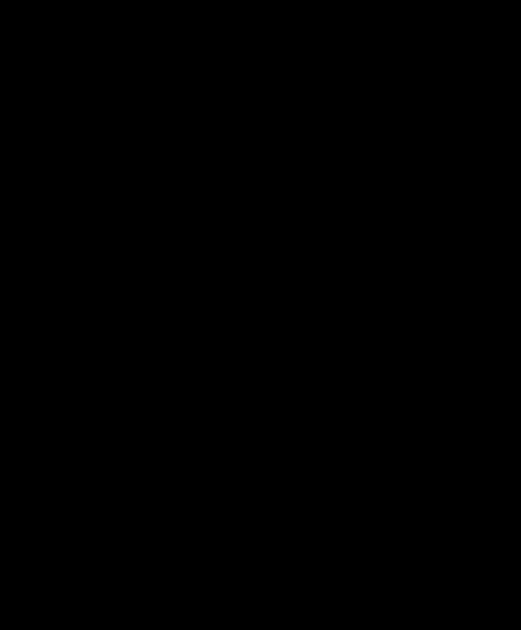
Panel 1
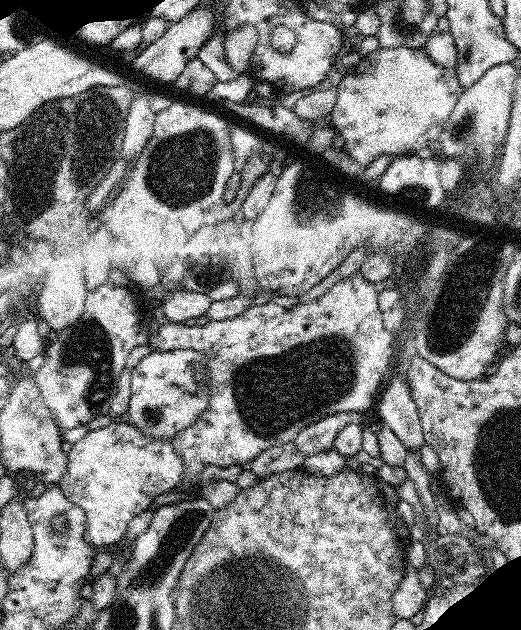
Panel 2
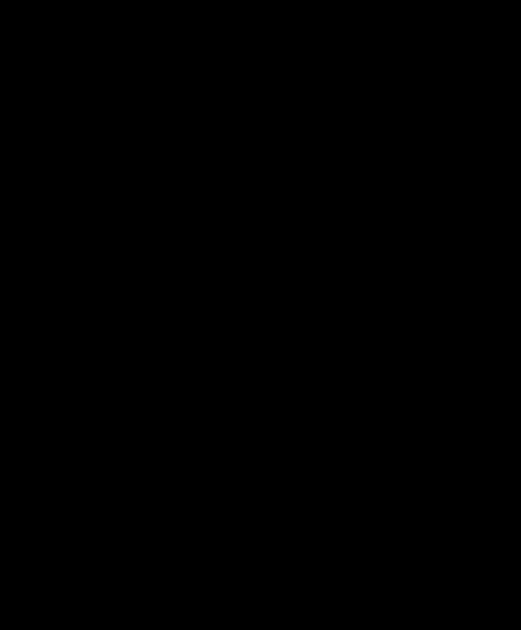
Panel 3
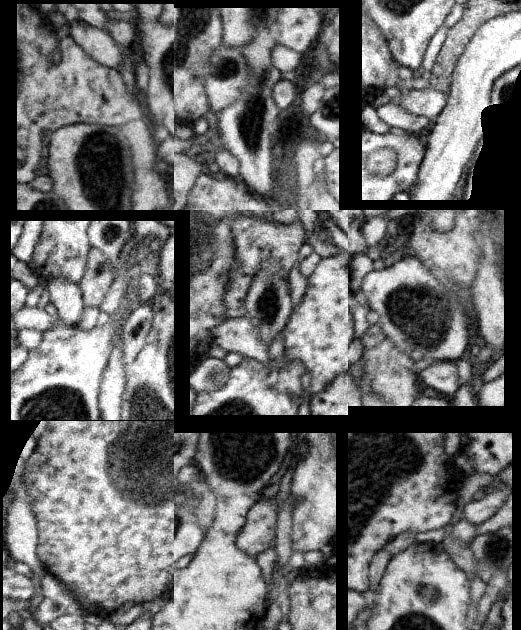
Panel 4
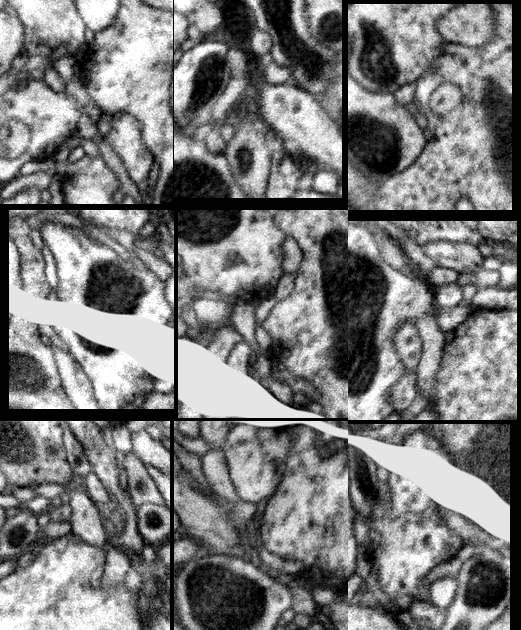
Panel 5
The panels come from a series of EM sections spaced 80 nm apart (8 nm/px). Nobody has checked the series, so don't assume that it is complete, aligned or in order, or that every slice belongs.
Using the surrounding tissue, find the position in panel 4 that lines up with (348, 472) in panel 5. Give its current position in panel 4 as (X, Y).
(281, 342)

